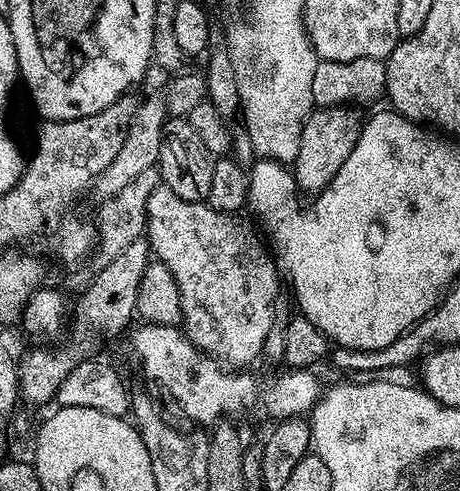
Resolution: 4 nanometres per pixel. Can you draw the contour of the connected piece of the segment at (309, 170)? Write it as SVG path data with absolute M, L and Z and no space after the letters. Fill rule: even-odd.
M331 105L314 108L313 112L309 114L303 127L303 139L299 139L299 155L291 163L293 178L297 180L297 188L302 194L316 195L322 193L339 171L339 167L343 167L343 163L347 163L347 155L351 155L351 151L355 151L355 143L359 143L359 135L361 134L363 121L362 118L357 118L357 113L358 110L353 107Z

